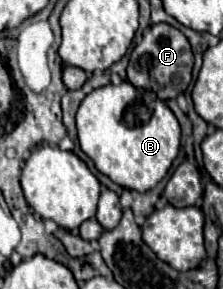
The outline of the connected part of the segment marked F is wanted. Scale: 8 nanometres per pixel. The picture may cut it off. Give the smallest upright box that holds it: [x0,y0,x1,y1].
[128,23,192,101]

